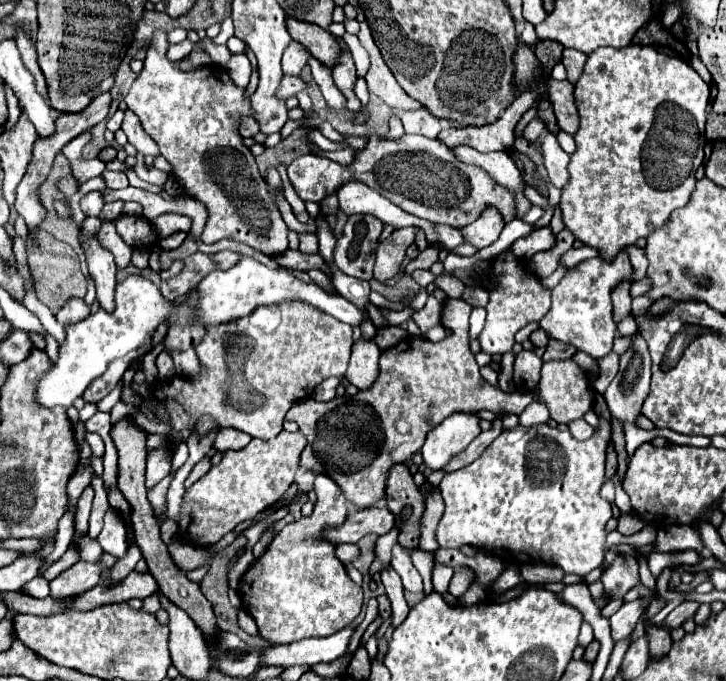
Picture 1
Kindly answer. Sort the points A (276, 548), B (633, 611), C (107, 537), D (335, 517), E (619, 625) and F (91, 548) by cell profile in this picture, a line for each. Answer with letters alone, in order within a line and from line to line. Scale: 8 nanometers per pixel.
A D
B E
C
F

